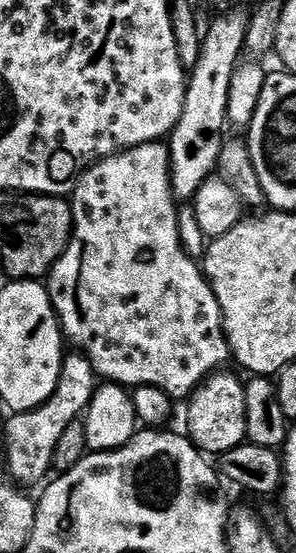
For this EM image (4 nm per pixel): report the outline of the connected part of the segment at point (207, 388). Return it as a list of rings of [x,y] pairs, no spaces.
[[[219,370],[207,376],[185,401],[185,435],[195,448],[206,454],[229,452],[235,447],[233,444],[237,436],[246,436],[246,389],[243,381],[238,381],[226,371],[230,370]]]

